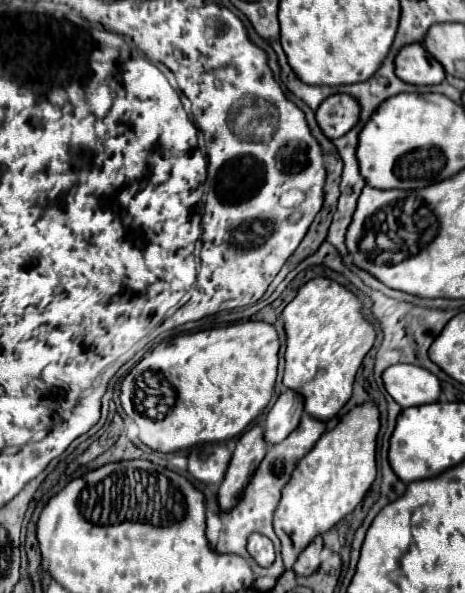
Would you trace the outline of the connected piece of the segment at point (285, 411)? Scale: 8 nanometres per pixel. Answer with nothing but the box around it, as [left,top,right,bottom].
[265,390,303,444]

